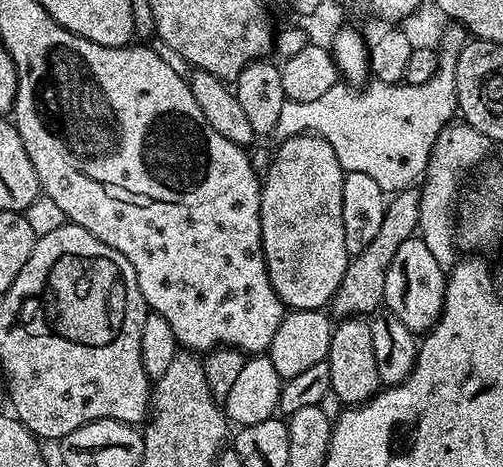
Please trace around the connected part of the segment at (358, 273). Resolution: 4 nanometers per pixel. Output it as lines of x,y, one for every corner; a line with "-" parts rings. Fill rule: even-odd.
417,186
405,187
403,191
393,192
389,196
380,233
377,234
364,251
353,256
344,269
344,277
336,289
332,300
333,314
339,320
351,317
370,317
383,306
384,277
388,265
392,265
392,257
396,257
396,249
405,239
415,238
418,229
418,206
421,193
-
378,307
378,308
377,308

